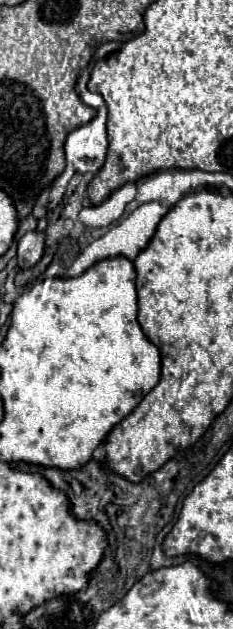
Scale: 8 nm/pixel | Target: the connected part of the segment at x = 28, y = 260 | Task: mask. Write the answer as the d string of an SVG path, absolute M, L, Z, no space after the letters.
M37 231L25 233L17 245L17 265L21 269L33 267L41 259L43 249L45 249L45 235L43 233L37 233Z

